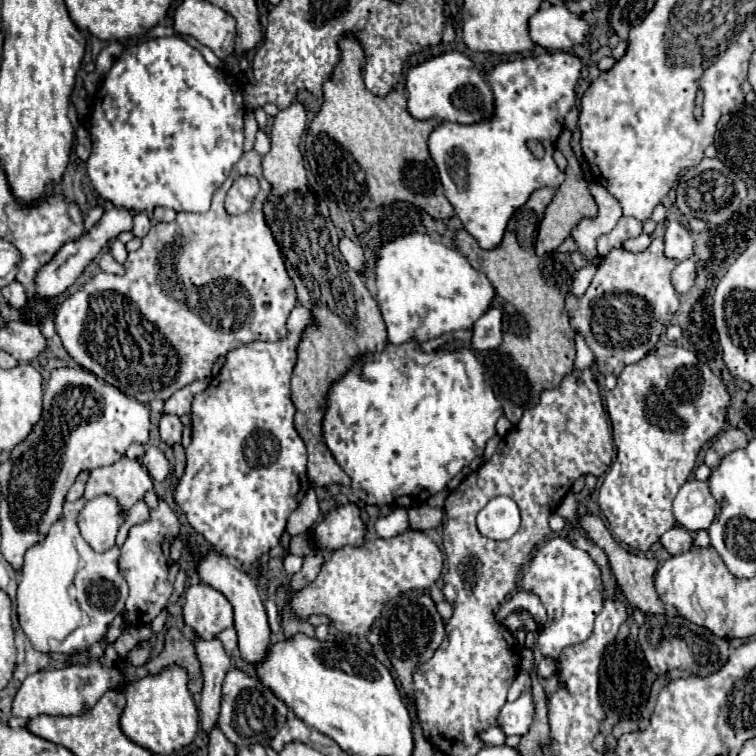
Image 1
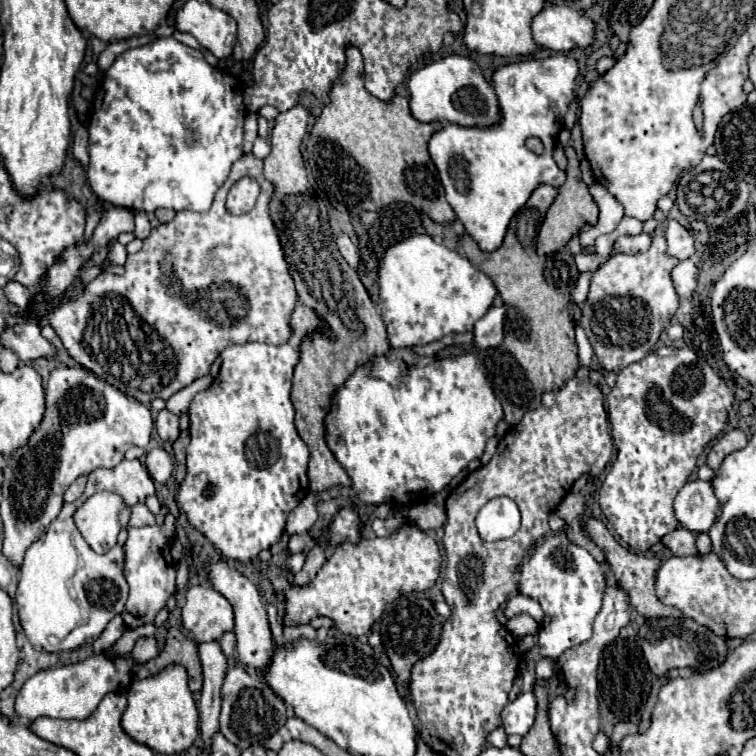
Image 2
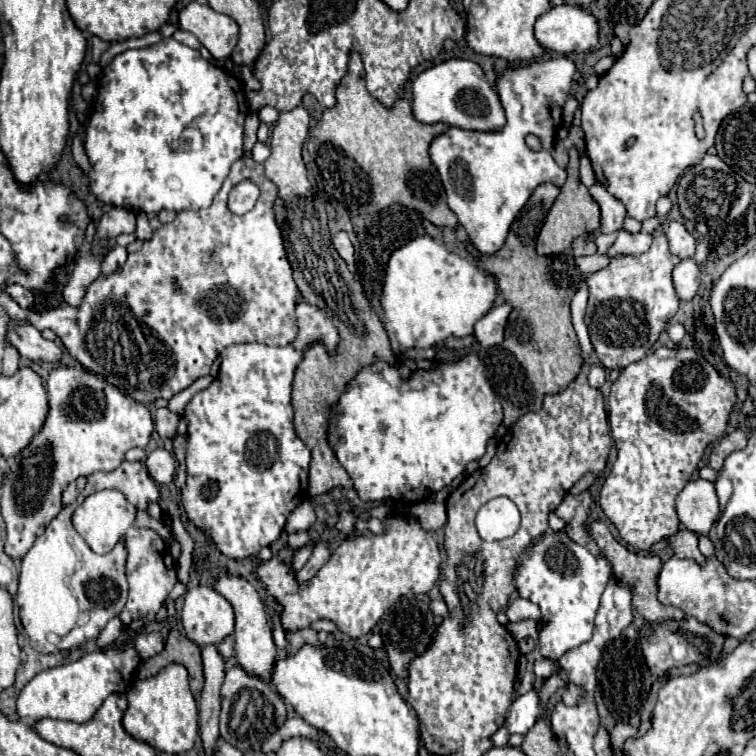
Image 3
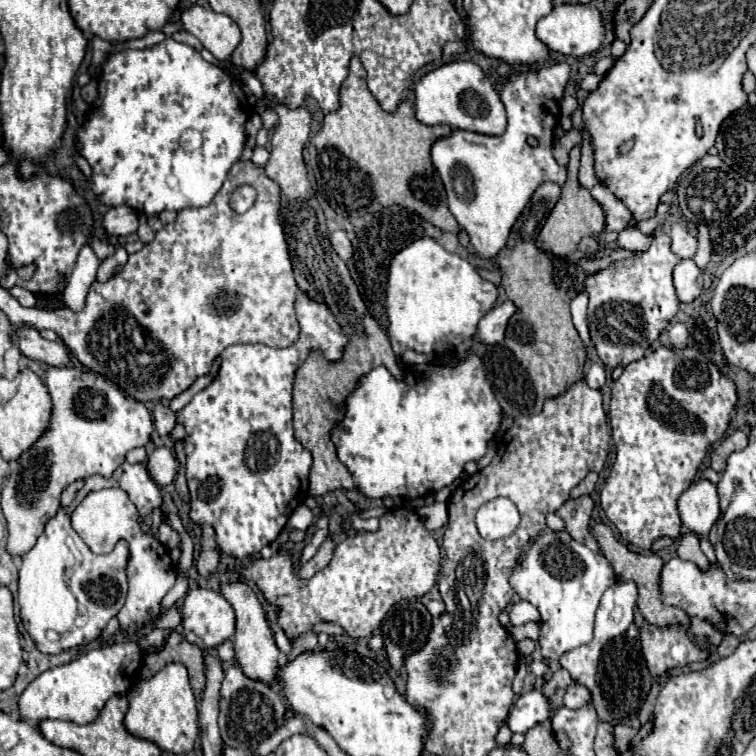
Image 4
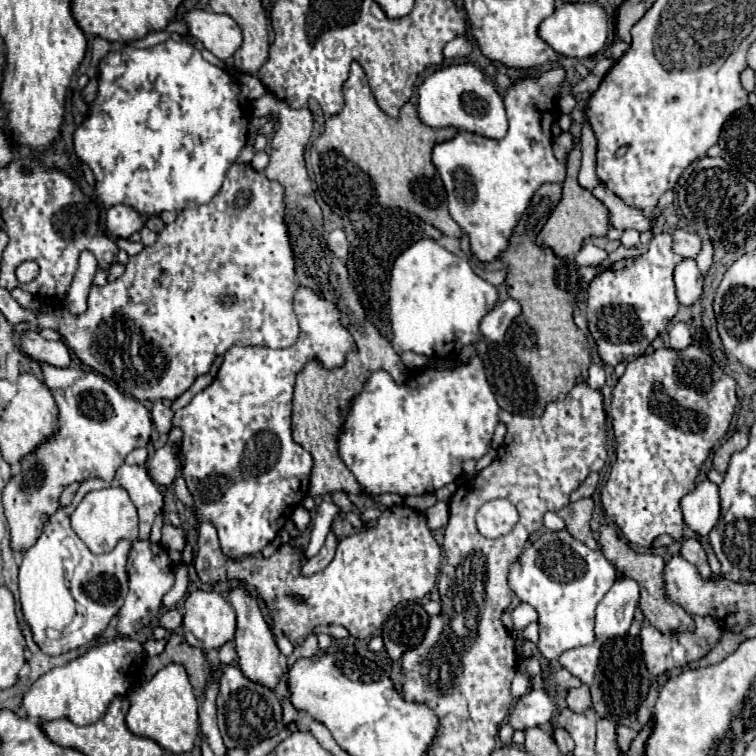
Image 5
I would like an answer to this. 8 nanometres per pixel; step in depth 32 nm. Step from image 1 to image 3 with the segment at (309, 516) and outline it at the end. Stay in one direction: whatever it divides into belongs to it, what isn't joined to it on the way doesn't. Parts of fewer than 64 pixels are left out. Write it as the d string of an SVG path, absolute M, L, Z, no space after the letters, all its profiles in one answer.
M306 498L298 508L292 510L292 514L288 516L288 522L286 522L286 532L292 534L292 532L306 532L314 522L316 522L316 512L310 504L312 498Z

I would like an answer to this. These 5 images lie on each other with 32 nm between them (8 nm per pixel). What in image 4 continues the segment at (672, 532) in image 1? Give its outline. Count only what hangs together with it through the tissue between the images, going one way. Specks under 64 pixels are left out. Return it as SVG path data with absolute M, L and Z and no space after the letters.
M684 532L678 540L676 540L676 554L682 560L690 560L694 562L698 568L706 570L708 568L708 558L702 554L700 544L698 544L698 536L692 532Z

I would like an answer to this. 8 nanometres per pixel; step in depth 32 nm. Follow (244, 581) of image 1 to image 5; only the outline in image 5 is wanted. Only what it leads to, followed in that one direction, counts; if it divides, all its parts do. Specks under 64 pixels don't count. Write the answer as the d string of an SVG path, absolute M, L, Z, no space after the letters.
M244 586L232 588L226 592L228 602L232 604L232 608L236 610L236 636L234 636L234 644L236 644L236 652L238 652L238 664L240 670L244 672L246 678L266 686L266 688L274 688L282 674L284 674L284 664L282 664L282 654L274 642L274 634L270 630L270 626L266 624L262 610L258 606L256 596L252 596Z

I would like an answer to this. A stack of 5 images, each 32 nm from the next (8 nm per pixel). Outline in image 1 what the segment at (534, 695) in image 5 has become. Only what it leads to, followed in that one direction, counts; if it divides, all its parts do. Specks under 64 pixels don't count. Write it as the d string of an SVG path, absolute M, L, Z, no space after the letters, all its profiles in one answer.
M524 692L518 700L506 702L504 708L498 712L498 726L500 730L510 736L524 736L532 724L534 706L532 706L532 694Z

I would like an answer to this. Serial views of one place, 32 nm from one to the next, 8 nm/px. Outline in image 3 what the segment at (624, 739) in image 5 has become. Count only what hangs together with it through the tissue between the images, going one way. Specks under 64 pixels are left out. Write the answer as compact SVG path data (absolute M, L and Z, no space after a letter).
M618 724L614 730L612 730L612 740L614 740L614 748L620 748L622 742L628 738L628 736L634 736L636 734L636 728L630 726L630 724Z

